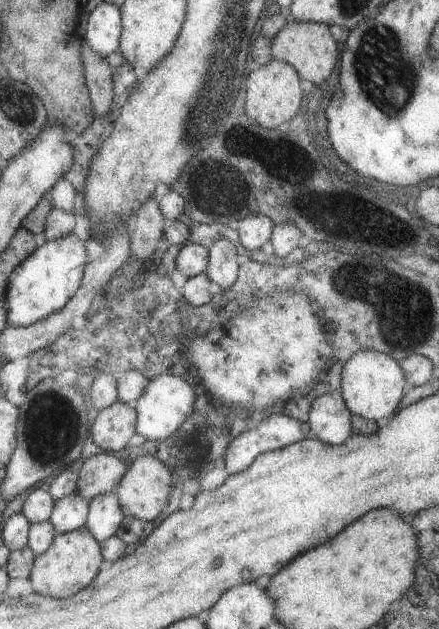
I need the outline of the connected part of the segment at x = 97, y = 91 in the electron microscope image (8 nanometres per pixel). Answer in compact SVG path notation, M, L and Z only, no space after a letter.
M79 36L81 46L81 68L83 68L83 78L88 95L90 98L92 116L101 118L105 112L112 110L109 106L113 106L111 102L112 96L112 68L107 64L105 58L97 56L93 50L89 50L83 44L83 36Z

